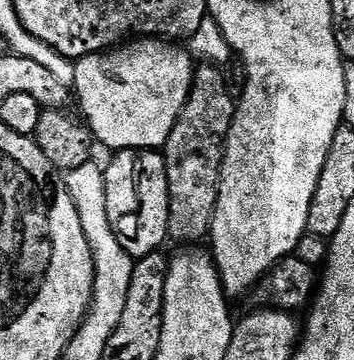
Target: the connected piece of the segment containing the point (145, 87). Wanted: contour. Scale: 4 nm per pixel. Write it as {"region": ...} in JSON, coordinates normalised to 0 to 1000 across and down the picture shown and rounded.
{"region":[[[393,106],[387,111],[370,111],[353,122],[336,125],[331,133],[314,133],[285,150],[254,150],[243,161],[218,164],[209,189],[209,233],[203,242],[206,258],[215,264],[215,283],[232,292],[232,308],[226,308],[229,325],[237,331],[246,350],[251,350],[257,367],[266,369],[268,386],[280,397],[288,394],[299,406],[314,406],[314,419],[331,422],[336,417],[432,417],[444,419],[469,403],[469,392],[477,383],[477,372],[489,361],[489,350],[500,339],[500,328],[508,322],[511,306],[523,294],[525,269],[534,264],[537,239],[545,233],[548,203],[554,192],[554,172],[545,158],[523,136],[514,139],[511,125],[494,122],[480,111],[460,111],[455,106]]]}

